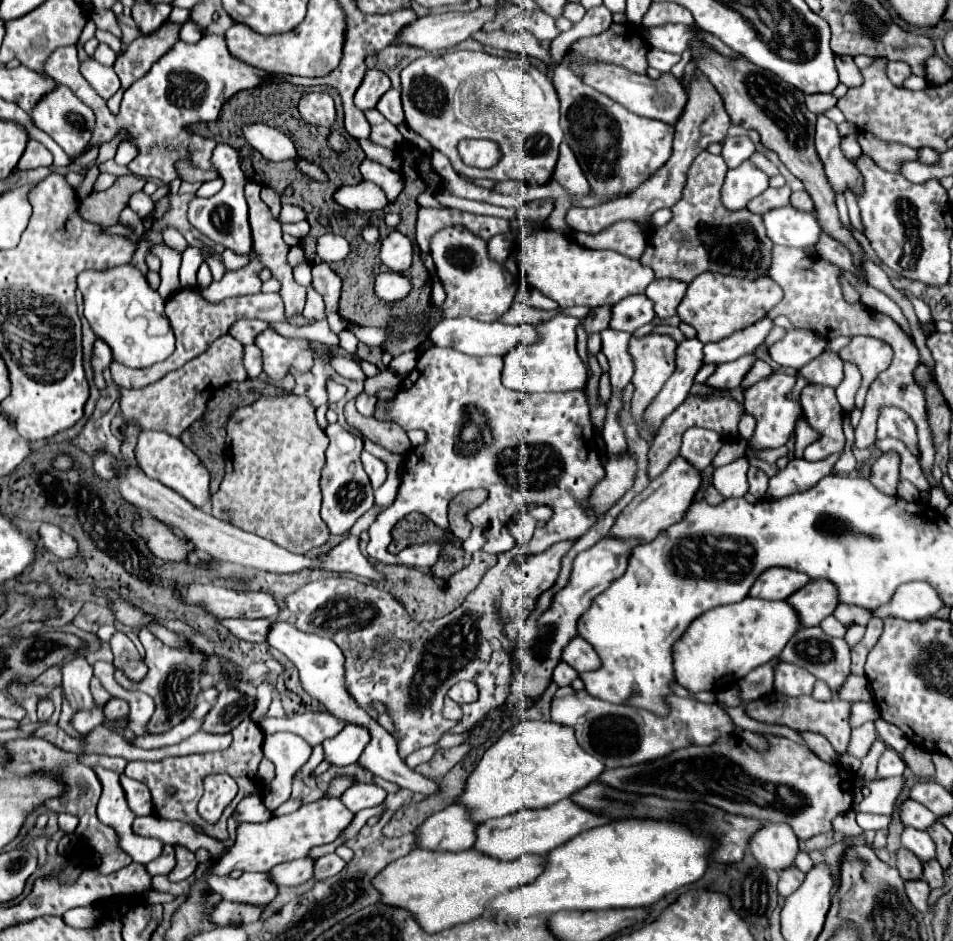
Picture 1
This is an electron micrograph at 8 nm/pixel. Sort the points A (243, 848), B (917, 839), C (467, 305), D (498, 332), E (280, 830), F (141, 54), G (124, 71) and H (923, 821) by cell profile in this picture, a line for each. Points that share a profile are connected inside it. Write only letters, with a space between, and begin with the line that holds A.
A E
B
C
D
F G
H

